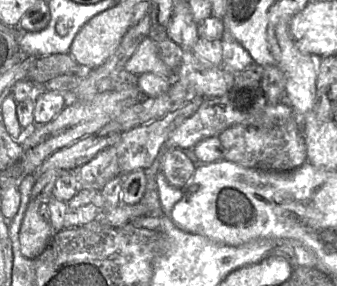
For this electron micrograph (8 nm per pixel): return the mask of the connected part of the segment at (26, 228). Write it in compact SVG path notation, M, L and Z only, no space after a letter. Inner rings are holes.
M30 199L21 223L19 231L20 250L27 259L38 257L48 246L55 233L49 221L38 215L41 203Z

